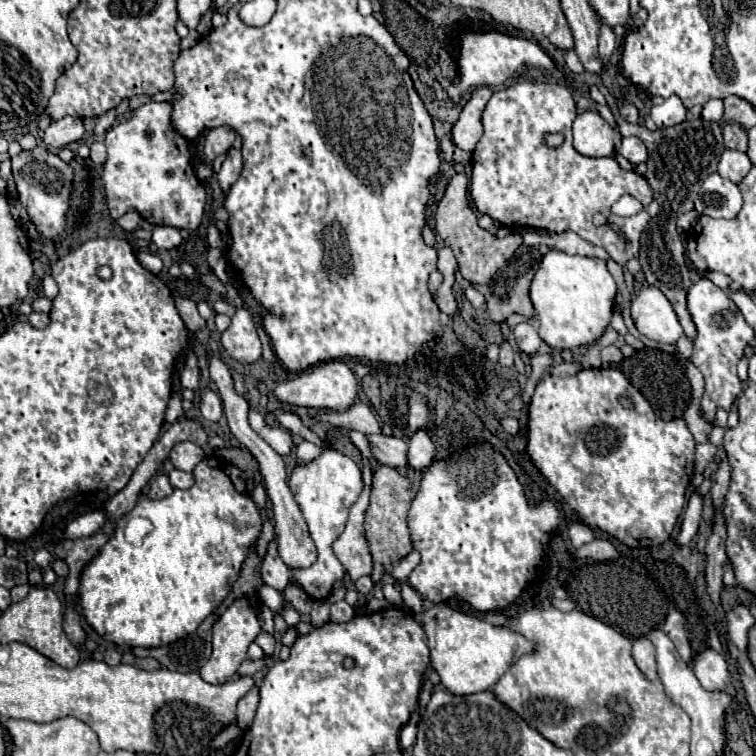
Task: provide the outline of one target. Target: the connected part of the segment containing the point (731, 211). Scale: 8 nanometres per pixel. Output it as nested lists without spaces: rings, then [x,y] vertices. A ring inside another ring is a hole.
[[[712,174],[702,182],[694,208],[698,214],[730,220],[736,218],[736,214],[742,210],[742,204],[744,200],[738,184],[722,178],[720,174]]]

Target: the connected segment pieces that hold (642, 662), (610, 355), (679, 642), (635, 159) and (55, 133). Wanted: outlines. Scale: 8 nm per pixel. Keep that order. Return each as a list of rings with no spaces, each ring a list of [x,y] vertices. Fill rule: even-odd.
[[[638,638],[634,640],[634,648],[632,648],[632,656],[636,660],[636,666],[640,668],[640,672],[648,678],[648,680],[656,680],[656,658],[654,658],[654,644],[648,638]]]
[[[606,346],[600,350],[600,358],[602,358],[602,362],[616,362],[618,364],[622,360],[622,354],[616,346]]]
[[[676,610],[674,614],[668,614],[666,616],[666,622],[664,622],[664,632],[666,636],[674,642],[680,658],[684,662],[692,662],[692,648],[690,648],[690,642],[686,638],[686,630],[684,630],[684,616]]]
[[[630,136],[630,138],[622,138],[622,144],[620,144],[618,152],[620,152],[624,158],[628,158],[632,164],[640,164],[640,162],[646,162],[646,158],[648,158],[644,142],[640,142],[640,138],[636,138],[636,136]]]
[[[64,116],[62,120],[52,122],[42,136],[42,142],[46,148],[50,150],[60,150],[72,142],[78,142],[84,134],[84,124],[80,118],[72,118],[72,116]]]

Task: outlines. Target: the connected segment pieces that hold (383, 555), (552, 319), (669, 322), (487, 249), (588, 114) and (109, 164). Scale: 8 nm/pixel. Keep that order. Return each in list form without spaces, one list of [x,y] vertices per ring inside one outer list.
[[[380,464],[372,476],[370,506],[366,510],[366,520],[364,520],[366,540],[368,540],[368,548],[374,562],[392,566],[414,550],[412,534],[406,522],[410,504],[412,504],[412,480],[408,476],[402,476],[396,468]]]
[[[548,250],[544,254],[538,272],[534,274],[532,286],[530,286],[530,298],[536,310],[536,318],[540,322],[540,338],[550,346],[558,350],[574,350],[580,346],[590,344],[598,336],[604,334],[604,328],[610,324],[612,308],[614,308],[614,296],[616,296],[616,282],[612,274],[606,268],[604,260],[598,258],[586,258],[586,256],[570,256],[560,250]]]
[[[654,286],[644,288],[632,300],[630,316],[642,336],[662,344],[676,344],[684,334],[668,298]]]
[[[456,174],[450,180],[446,194],[440,200],[438,210],[436,210],[434,232],[444,246],[452,248],[452,252],[458,260],[460,274],[472,284],[488,284],[490,278],[494,276],[494,272],[498,268],[502,268],[508,262],[508,258],[512,258],[512,254],[522,244],[520,234],[510,234],[510,236],[498,240],[494,234],[490,234],[478,226],[478,218],[476,218],[474,210],[470,208],[470,200],[468,200],[468,178],[466,178],[466,174]]]
[[[584,110],[576,116],[574,126],[574,148],[584,156],[612,156],[614,154],[614,138],[612,126],[596,112]]]
[[[148,102],[130,120],[114,124],[106,134],[108,160],[104,164],[104,184],[110,216],[118,220],[126,210],[136,210],[150,224],[196,230],[204,216],[206,190],[190,164],[188,140],[170,124],[170,102]]]

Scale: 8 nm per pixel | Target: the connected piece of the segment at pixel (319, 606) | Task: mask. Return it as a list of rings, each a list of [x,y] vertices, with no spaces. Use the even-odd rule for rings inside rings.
[[[324,600],[324,602],[314,602],[312,606],[312,612],[310,612],[310,622],[314,628],[326,624],[330,620],[330,602]]]

